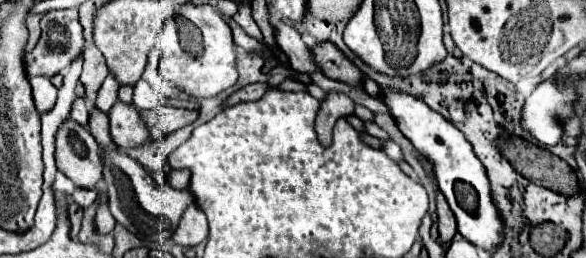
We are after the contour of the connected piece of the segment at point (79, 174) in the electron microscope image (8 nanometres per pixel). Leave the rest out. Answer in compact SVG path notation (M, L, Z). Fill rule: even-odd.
M69 119L61 125L55 143L57 169L77 187L95 189L103 177L103 161L99 157L99 145L89 129Z

